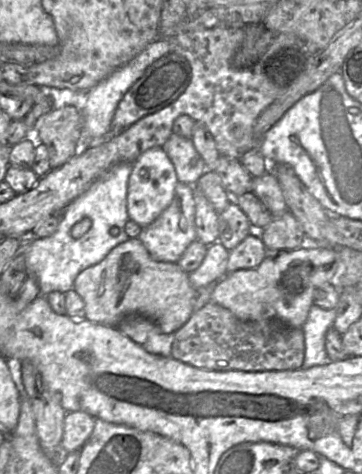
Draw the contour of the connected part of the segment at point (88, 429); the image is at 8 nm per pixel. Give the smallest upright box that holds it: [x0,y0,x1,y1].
[60,411,95,452]

